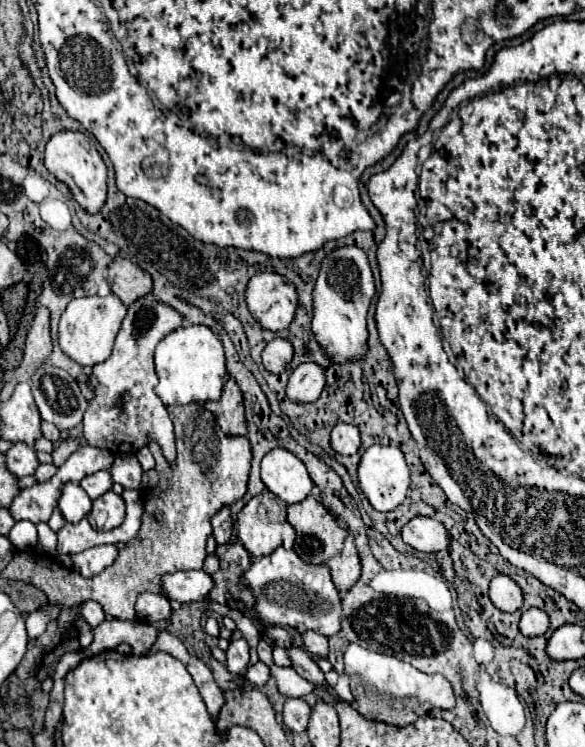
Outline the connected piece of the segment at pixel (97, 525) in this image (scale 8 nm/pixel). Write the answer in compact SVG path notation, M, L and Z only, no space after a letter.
M107 491L105 495L101 495L99 499L93 501L93 509L87 515L87 519L93 529L111 531L123 523L125 503L119 495L115 495L113 491Z

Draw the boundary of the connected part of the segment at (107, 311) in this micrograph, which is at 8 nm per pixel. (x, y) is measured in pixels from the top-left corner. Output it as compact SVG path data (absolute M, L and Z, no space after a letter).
M109 293L107 297L81 297L81 299L73 299L67 309L63 311L61 319L59 319L59 347L61 351L75 363L83 365L83 367L93 367L97 363L103 363L113 349L113 341L115 335L121 327L121 321L127 313L127 307L113 295Z

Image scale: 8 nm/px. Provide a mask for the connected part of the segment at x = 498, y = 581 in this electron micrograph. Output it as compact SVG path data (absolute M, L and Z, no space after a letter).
M497 575L493 577L491 585L489 585L489 599L493 601L493 605L501 611L517 611L523 605L523 593L519 589L519 585L507 577L507 575Z

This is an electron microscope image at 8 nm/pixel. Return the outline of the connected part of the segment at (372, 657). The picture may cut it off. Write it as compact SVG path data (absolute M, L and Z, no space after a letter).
M351 643L345 651L345 675L351 681L351 693L357 711L371 721L381 721L395 727L407 727L435 707L437 709L455 707L453 687L443 675L419 673L413 665L407 665L405 661L363 649L361 645L355 643Z

